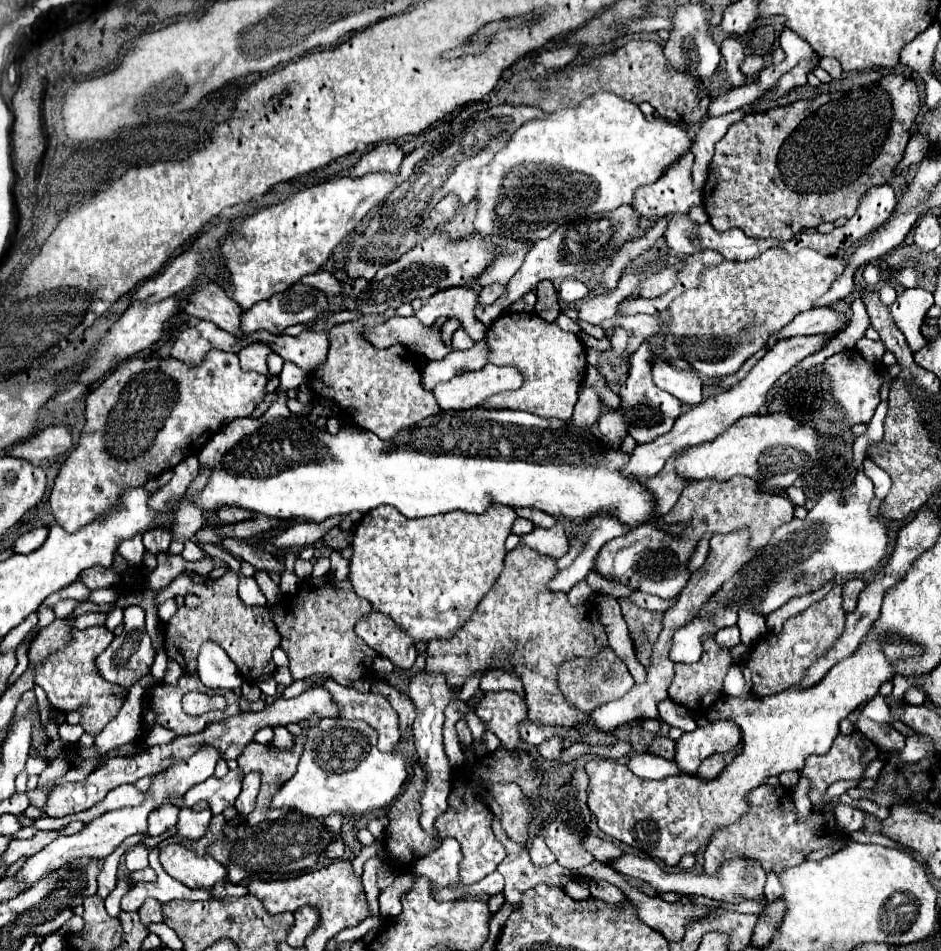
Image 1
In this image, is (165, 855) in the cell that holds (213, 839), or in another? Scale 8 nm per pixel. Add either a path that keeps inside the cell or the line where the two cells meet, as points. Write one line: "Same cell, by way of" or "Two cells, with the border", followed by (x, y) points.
Two cells, with the border (176, 841), (179, 845), (190, 849), (198, 856), (208, 855), (214, 857), (226, 868), (226, 879)

